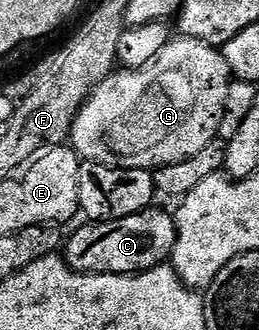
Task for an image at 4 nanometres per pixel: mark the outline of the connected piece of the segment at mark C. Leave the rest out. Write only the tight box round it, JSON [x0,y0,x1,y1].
[62,207,176,273]

